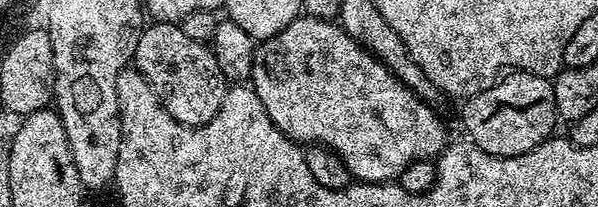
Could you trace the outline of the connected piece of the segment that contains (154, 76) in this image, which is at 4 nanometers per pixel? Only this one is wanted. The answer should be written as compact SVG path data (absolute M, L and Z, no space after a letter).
M161 22L147 23L137 33L137 38L132 57L133 67L150 83L164 110L168 110L176 122L186 124L189 128L200 128L212 122L212 118L216 118L222 109L228 81L209 43L188 38L178 24Z

